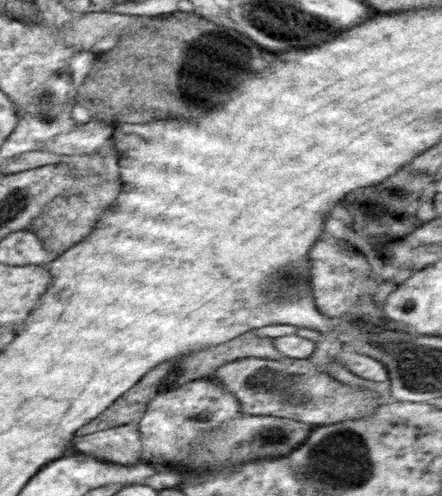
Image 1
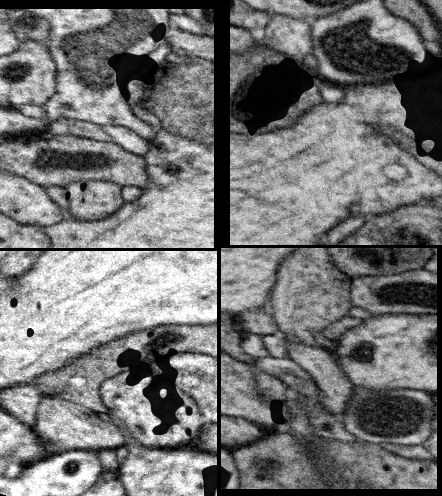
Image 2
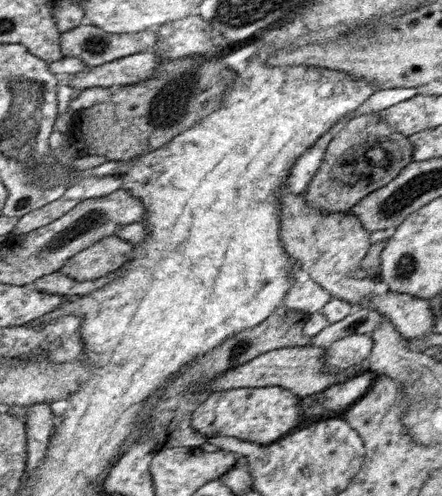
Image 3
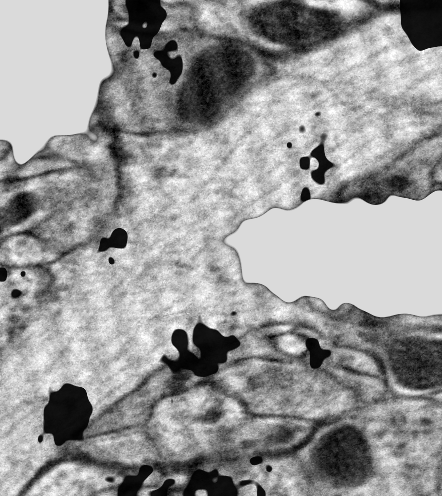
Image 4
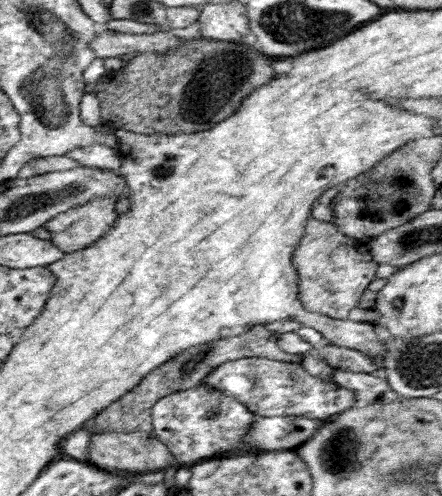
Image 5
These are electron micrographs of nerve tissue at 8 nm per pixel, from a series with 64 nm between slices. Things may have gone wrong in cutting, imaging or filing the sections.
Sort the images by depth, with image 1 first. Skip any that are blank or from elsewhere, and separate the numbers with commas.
1, 4, 5, 2, 3

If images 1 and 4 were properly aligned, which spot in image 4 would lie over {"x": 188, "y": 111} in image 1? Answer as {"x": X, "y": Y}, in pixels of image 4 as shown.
{"x": 186, "y": 121}

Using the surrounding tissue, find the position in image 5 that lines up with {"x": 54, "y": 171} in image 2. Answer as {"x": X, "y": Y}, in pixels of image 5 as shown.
{"x": 36, "y": 215}

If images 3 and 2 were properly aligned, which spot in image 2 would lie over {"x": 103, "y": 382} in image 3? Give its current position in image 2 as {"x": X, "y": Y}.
{"x": 32, "y": 311}

